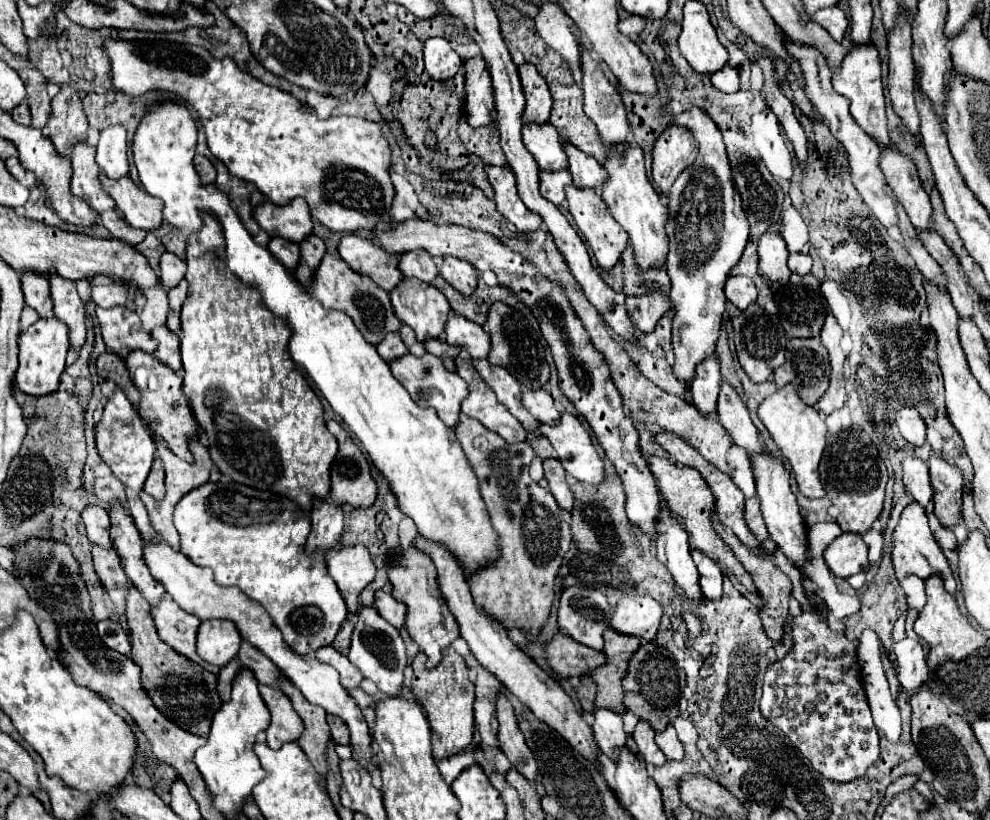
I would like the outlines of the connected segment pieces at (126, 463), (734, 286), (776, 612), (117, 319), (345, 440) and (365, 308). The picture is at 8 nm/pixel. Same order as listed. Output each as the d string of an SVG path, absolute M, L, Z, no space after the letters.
M115 389L113 397L103 407L101 421L95 427L95 447L97 447L99 457L111 467L113 475L119 481L125 483L125 487L127 487L127 509L131 513L143 541L155 543L159 539L159 535L151 527L149 517L147 517L147 509L143 507L143 503L139 499L139 491L143 489L143 483L145 483L145 479L149 475L149 469L151 469L151 463L153 463L155 441L153 441L151 433L145 429L145 425L141 423L141 417L139 417L137 409L131 405L131 401L119 389Z
M737 275L737 277L729 277L727 279L725 295L735 307L739 307L743 311L747 305L755 303L757 289L755 289L755 283L751 279L747 279L743 275Z
M713 517L713 523L715 523L715 529L719 531L719 535L727 541L727 545L733 549L733 553L737 555L737 559L743 563L743 567L751 573L751 577L753 577L753 583L755 583L755 587L759 589L759 593L761 593L761 597L763 597L763 601L765 601L765 607L759 611L761 613L761 619L763 619L763 627L765 627L765 631L767 631L767 637L771 637L773 641L781 641L783 639L783 627L785 627L785 619L787 619L787 615L789 615L789 597L791 597L791 581L789 581L789 577L773 563L773 561L767 561L767 557L759 557L759 555L755 555L753 551L749 551L749 547L745 547L733 533L729 535L723 527L721 527L721 523L717 523L717 519Z
M97 307L97 319L101 323L101 335L107 349L111 349L121 359L125 359L135 349L143 349L147 353L155 351L157 341L141 327L139 315L135 311L129 311L127 307Z
M335 419L327 421L327 429L337 437L339 451L331 463L331 491L329 497L337 499L341 503L347 503L351 507L371 507L377 497L377 483L371 477L371 467L363 451L357 447L357 443L351 439L351 435L343 429L343 425Z
M325 253L321 265L315 271L313 297L327 309L347 313L353 319L355 327L365 337L365 341L371 345L379 345L387 333L399 331L399 327L401 327L401 321L393 313L389 293L383 291L381 287L377 287L371 279L365 279L365 275L355 273L341 257Z

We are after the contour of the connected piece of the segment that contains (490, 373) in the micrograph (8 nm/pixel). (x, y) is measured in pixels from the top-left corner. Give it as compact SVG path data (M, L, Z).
M471 359L473 361L473 365L475 365L475 369L479 371L479 375L491 385L491 389L495 391L495 395L497 395L497 399L521 421L521 425L527 429L527 431L531 431L533 435L541 435L541 431L539 431L539 421L531 415L531 413L527 413L527 409L523 407L523 403L521 403L521 387L519 387L519 383L505 371L505 369L501 369L501 367L493 367L487 359Z

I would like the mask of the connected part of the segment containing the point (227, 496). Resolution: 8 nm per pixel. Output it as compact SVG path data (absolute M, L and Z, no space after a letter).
M229 477L219 483L205 483L189 491L175 507L175 527L181 535L181 551L195 565L213 569L215 583L221 587L239 587L251 601L257 601L275 621L287 645L301 655L315 655L317 649L331 645L341 623L347 617L347 605L327 573L323 553L307 555L305 539L309 535L309 515L299 505L273 491L259 491L249 485L239 485Z

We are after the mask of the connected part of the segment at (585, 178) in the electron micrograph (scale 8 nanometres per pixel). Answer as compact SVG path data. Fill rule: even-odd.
M561 139L561 141L563 141L563 149L567 153L569 171L573 175L573 185L599 189L597 185L603 185L603 179L607 179L607 171L603 169L603 165L599 165L595 159L591 159L587 153L577 149L569 141L565 141L565 139Z

